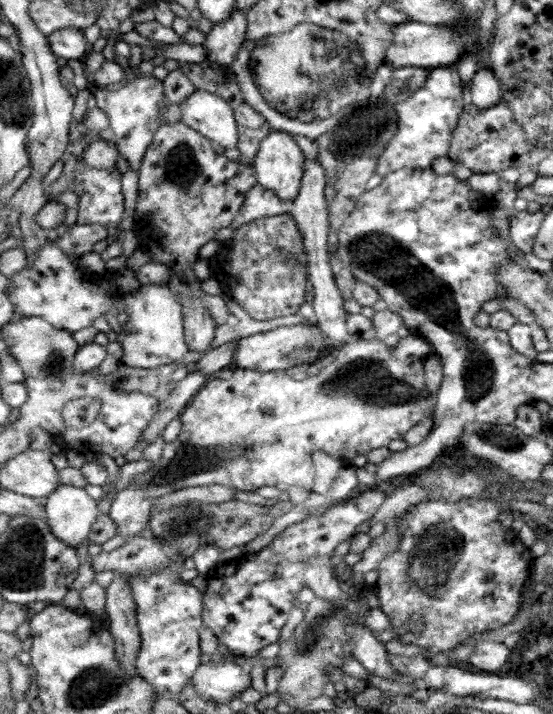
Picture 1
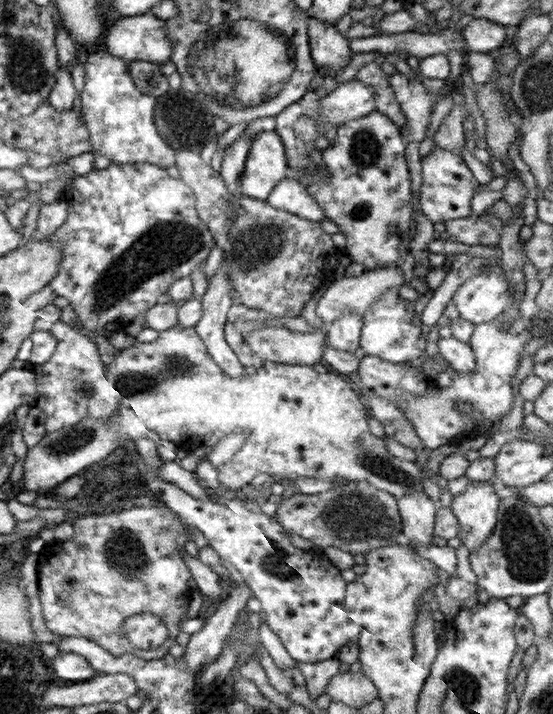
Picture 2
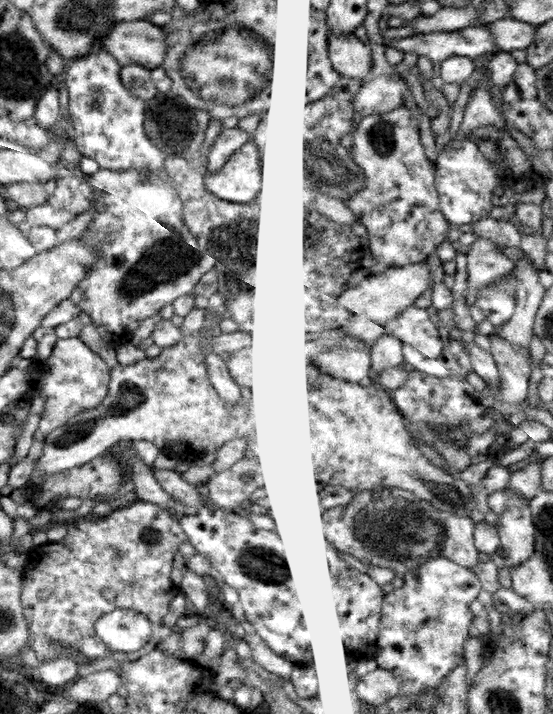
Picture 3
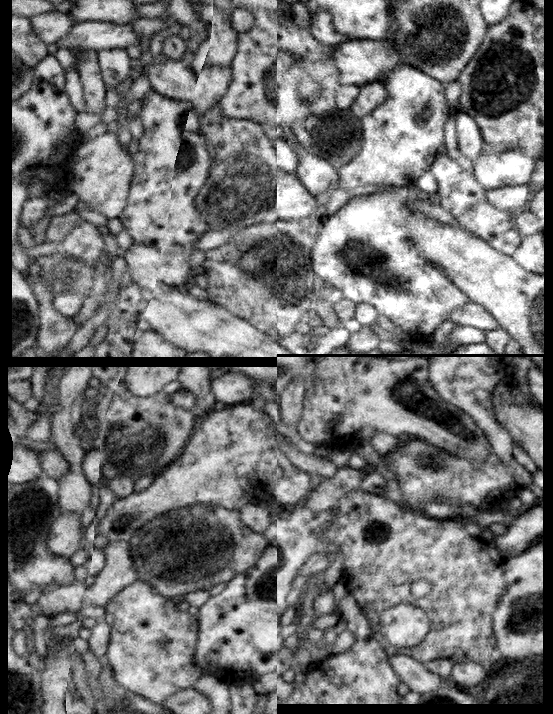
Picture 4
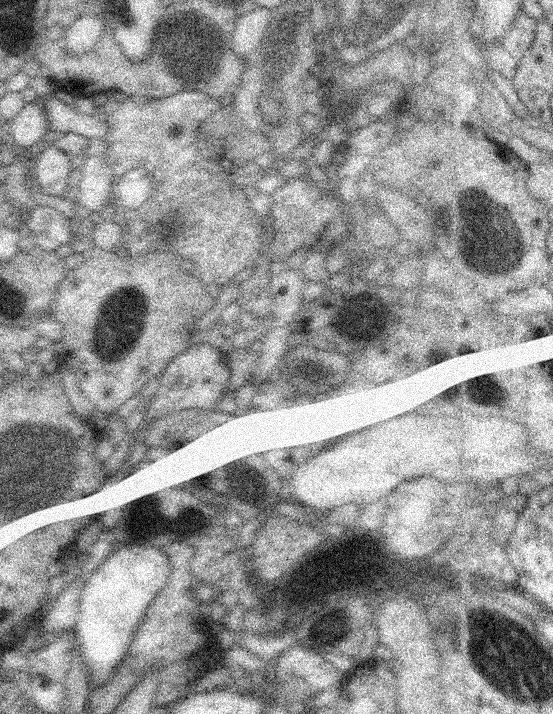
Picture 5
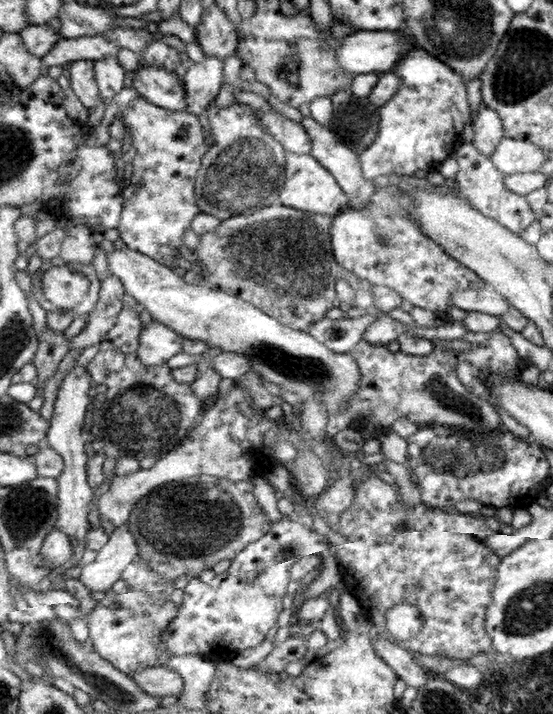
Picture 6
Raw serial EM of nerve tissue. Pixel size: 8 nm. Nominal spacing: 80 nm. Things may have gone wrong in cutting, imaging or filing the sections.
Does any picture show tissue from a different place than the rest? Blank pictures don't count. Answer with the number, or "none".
5

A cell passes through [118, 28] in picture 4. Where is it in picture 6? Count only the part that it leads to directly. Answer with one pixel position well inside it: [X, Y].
[68, 50]

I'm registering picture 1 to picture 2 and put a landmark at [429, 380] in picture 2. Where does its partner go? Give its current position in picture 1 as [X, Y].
[114, 388]

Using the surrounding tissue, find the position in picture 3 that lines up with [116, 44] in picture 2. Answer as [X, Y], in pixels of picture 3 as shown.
[98, 47]

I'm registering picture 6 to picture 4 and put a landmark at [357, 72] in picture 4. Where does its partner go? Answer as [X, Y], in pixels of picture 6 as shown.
[382, 59]

